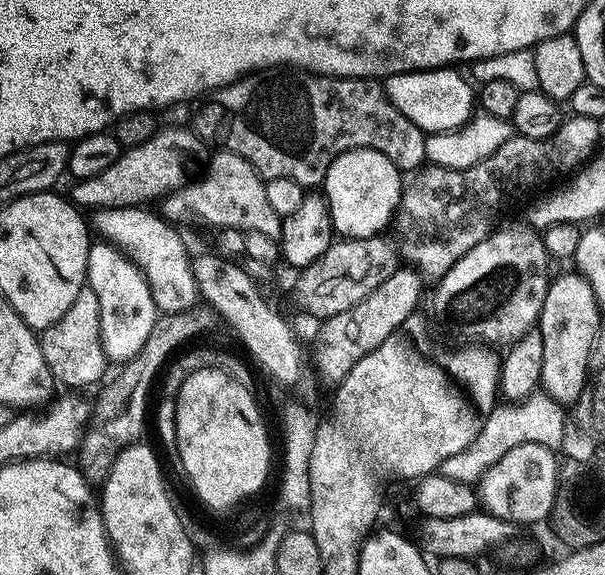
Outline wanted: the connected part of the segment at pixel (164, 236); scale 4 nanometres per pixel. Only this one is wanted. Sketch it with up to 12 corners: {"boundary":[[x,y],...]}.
{"boundary":[[140,206],[99,209],[97,233],[145,274],[161,313],[198,302],[191,253]]}

